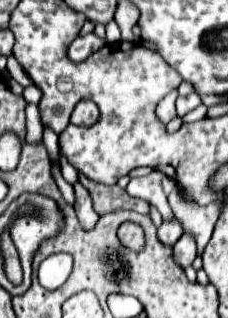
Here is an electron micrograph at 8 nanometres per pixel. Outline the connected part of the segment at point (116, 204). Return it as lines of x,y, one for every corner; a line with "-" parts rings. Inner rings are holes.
80,176
80,182
90,192
94,210
98,212
98,216
104,216
114,210
136,210
136,212
148,214
148,202
140,200
140,198
132,198
120,186
106,186
106,184
90,182
88,178
82,178
82,176

